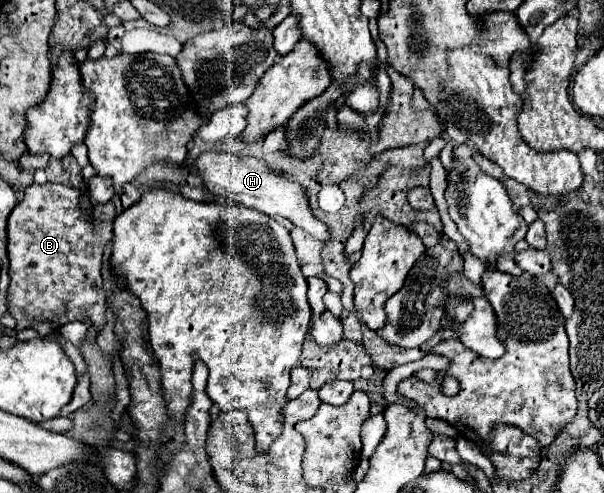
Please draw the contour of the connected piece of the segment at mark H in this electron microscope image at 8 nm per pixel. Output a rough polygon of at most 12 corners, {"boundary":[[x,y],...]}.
{"boundary":[[205,151],[209,193],[291,221],[319,241],[329,227],[299,183],[263,159]]}

